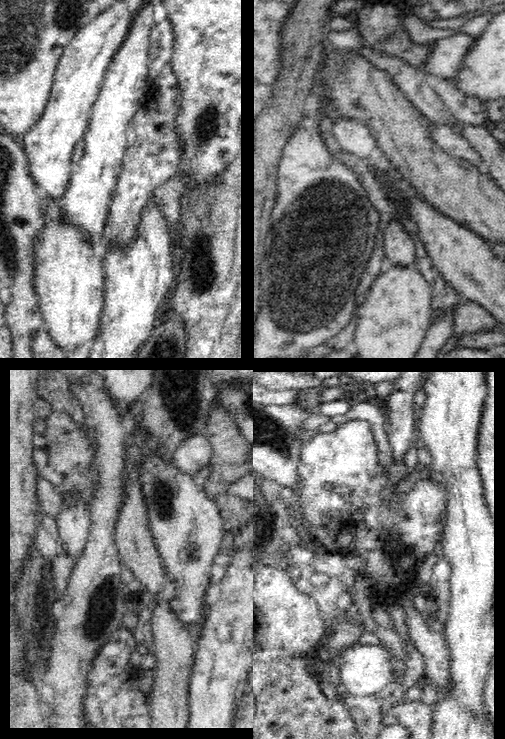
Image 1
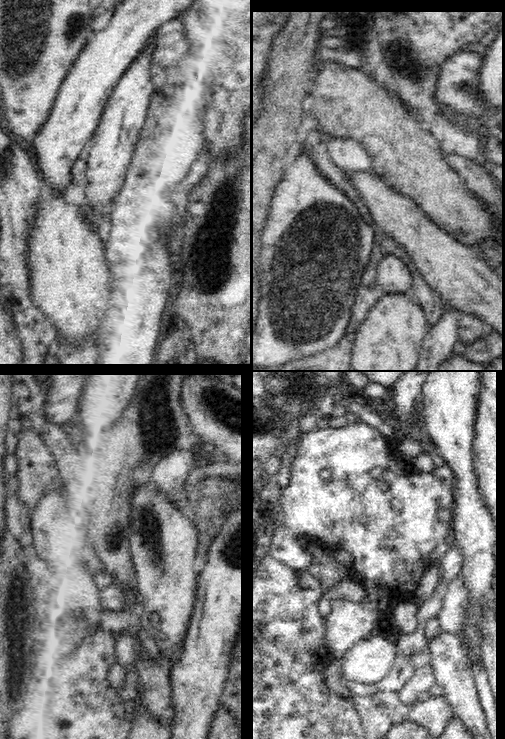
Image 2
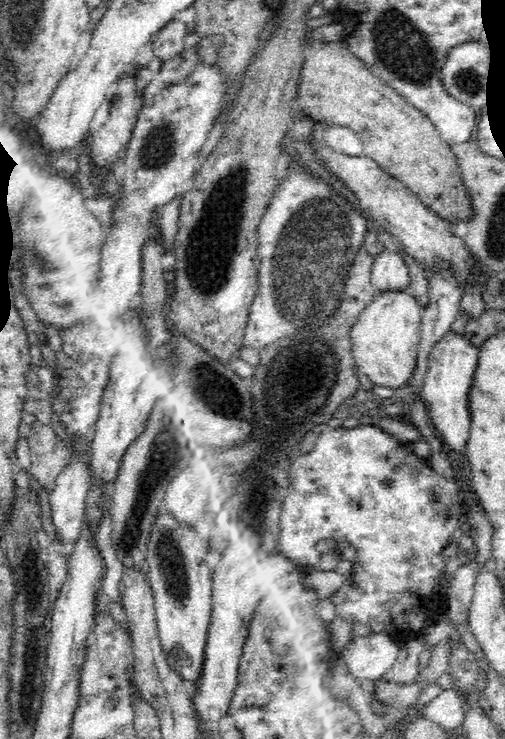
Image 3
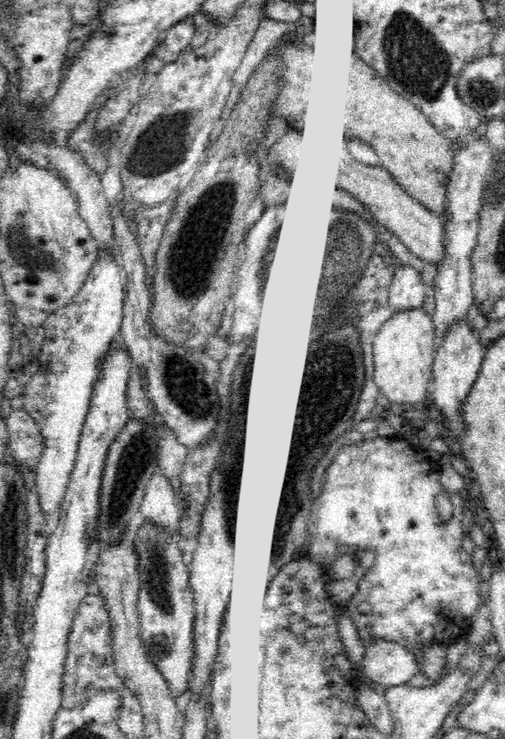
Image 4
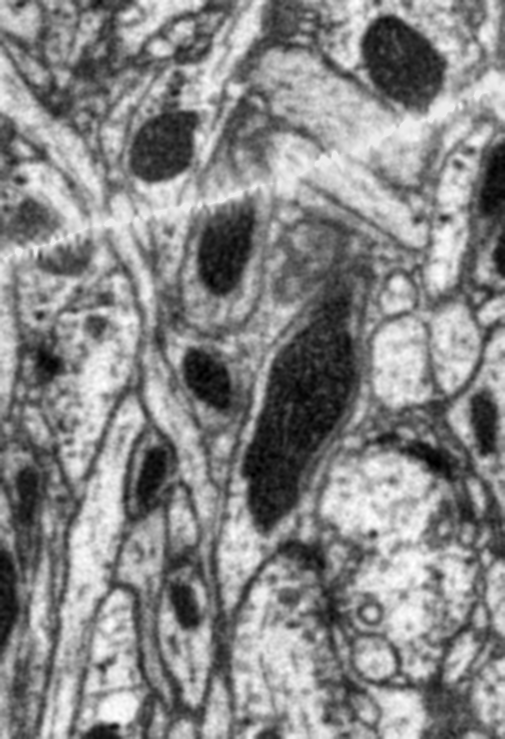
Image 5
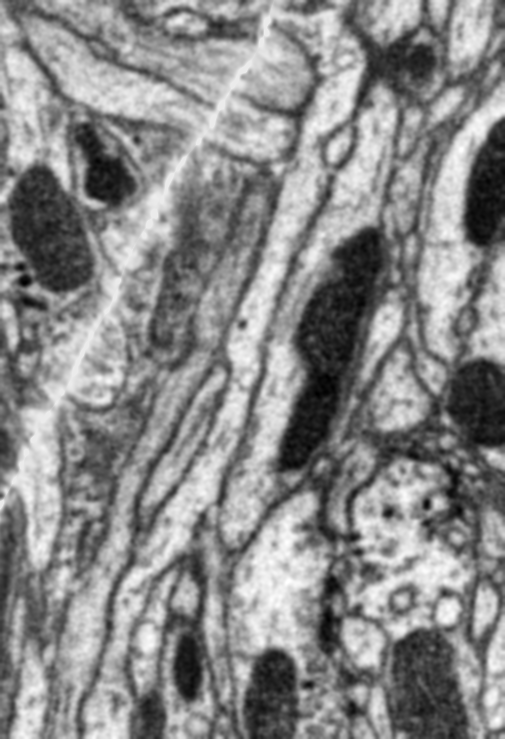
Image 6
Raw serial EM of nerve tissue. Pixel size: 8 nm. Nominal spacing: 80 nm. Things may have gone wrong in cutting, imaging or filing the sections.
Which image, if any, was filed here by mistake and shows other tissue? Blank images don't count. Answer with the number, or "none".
none

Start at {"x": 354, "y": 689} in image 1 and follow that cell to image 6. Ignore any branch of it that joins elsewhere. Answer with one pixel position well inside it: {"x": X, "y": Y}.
{"x": 363, "y": 640}

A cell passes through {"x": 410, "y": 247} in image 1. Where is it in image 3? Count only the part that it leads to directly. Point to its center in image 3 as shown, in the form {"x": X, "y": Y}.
{"x": 390, "y": 273}

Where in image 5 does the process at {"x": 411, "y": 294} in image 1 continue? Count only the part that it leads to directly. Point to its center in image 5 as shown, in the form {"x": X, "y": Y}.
{"x": 401, "y": 376}

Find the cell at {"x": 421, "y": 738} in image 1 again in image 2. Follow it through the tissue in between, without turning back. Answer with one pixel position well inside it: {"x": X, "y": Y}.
{"x": 435, "y": 714}

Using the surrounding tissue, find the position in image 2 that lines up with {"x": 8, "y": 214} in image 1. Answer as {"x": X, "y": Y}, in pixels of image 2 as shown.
{"x": 16, "y": 225}

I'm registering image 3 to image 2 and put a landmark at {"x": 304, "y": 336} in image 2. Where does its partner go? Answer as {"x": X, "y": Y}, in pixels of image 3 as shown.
{"x": 302, "y": 323}

